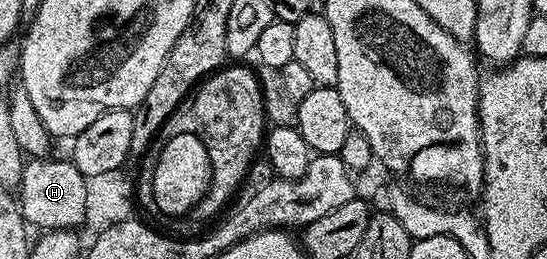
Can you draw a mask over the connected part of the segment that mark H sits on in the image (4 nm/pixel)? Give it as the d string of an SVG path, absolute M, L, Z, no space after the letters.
M53 157L34 158L27 161L22 167L22 179L16 187L16 201L21 209L23 218L31 227L39 226L39 231L74 230L81 227L85 220L85 204L87 193L85 191L86 178L75 168L73 161L53 162Z

